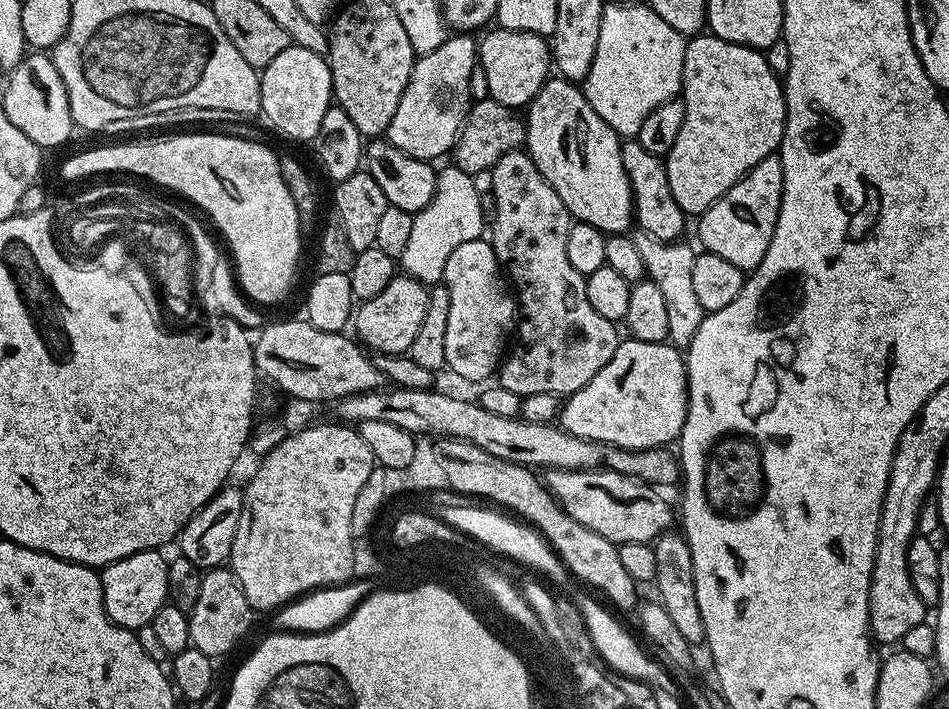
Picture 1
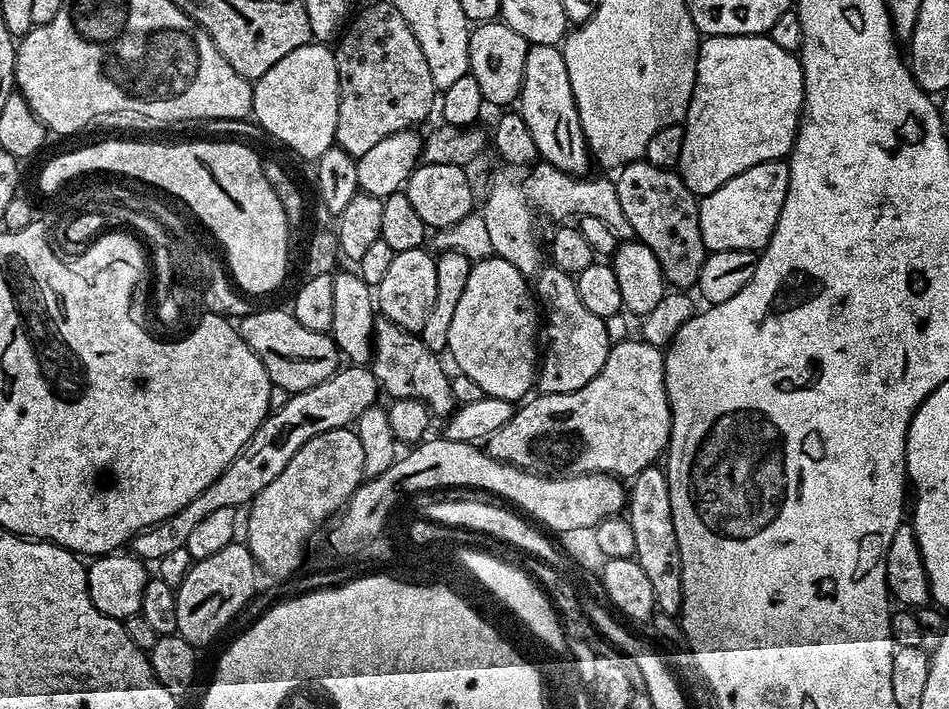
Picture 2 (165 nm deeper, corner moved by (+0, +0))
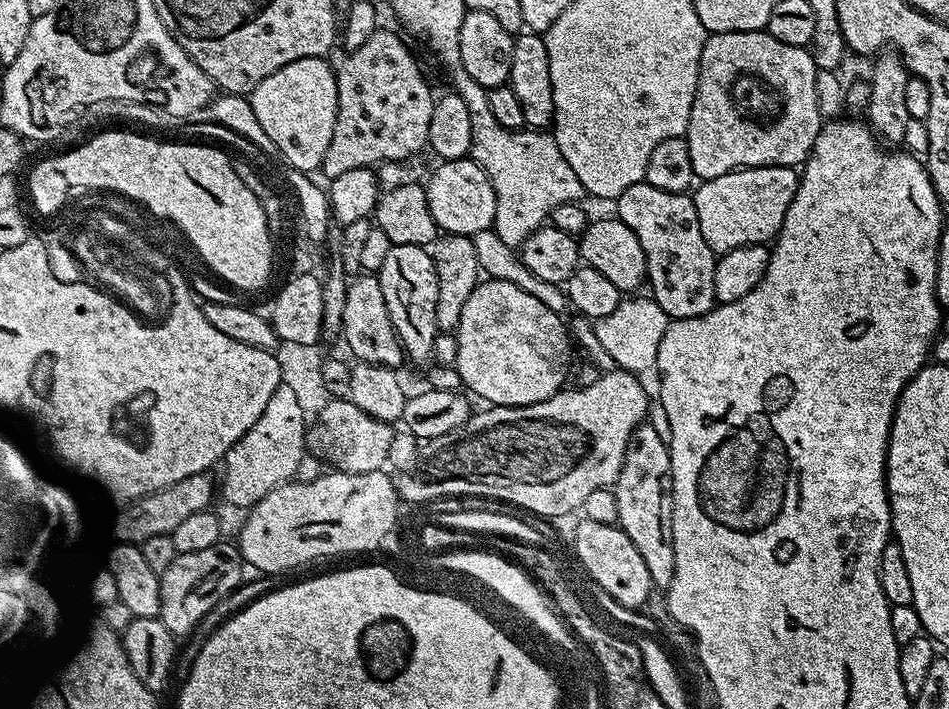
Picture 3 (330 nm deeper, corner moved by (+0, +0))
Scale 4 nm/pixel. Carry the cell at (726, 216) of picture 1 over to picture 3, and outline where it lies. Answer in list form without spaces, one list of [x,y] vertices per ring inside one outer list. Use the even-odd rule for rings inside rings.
[[[768,164],[764,168],[739,168],[736,172],[727,172],[713,180],[703,181],[699,185],[701,188],[695,189],[694,199],[698,210],[698,226],[702,226],[702,238],[706,238],[706,246],[710,246],[712,252],[719,254],[738,250],[738,246],[767,245],[775,241],[782,230],[786,210],[790,210],[790,202],[794,202],[797,183],[796,168],[783,168],[777,164]]]

